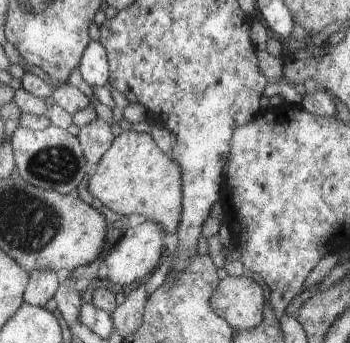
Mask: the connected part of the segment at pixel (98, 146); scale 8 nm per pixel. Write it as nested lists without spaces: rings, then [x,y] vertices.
[[[97,119],[82,127],[77,137],[82,145],[85,159],[91,165],[99,163],[99,160],[114,140],[111,126],[102,119]]]

